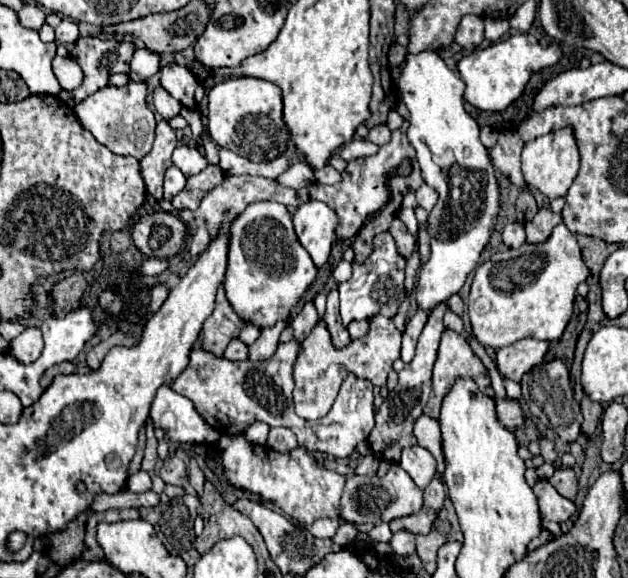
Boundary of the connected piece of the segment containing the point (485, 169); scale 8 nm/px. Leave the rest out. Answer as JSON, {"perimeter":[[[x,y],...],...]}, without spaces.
{"perimeter":[[[437,52],[407,54],[401,78],[397,82],[397,92],[411,112],[407,138],[417,152],[417,160],[421,164],[421,176],[439,194],[439,200],[435,208],[429,212],[425,226],[431,236],[429,240],[431,256],[421,266],[419,284],[415,290],[419,308],[433,310],[437,304],[449,300],[453,294],[457,294],[463,288],[467,276],[477,266],[481,252],[487,248],[501,212],[501,184],[493,168],[489,150],[479,140],[479,124],[465,110],[465,100],[463,100],[465,82],[445,66],[445,62],[439,58]]]}

